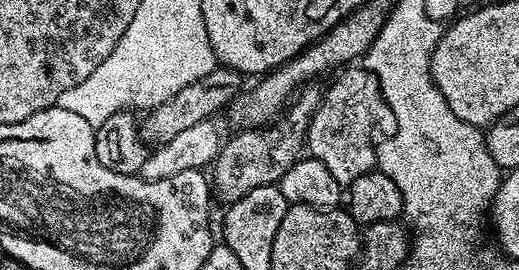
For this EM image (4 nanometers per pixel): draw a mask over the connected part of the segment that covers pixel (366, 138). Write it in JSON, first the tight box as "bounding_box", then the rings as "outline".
{"bounding_box":[306,65,397,187],"outline":[[[351,65],[340,70],[335,81],[324,90],[320,105],[312,117],[308,127],[306,146],[310,156],[322,161],[341,186],[347,187],[355,178],[363,173],[374,170],[376,166],[376,141],[375,137],[380,132],[384,138],[389,138],[397,131],[397,118],[394,111],[387,105],[382,95],[378,78],[361,65]]]}

